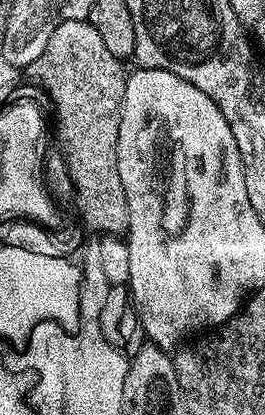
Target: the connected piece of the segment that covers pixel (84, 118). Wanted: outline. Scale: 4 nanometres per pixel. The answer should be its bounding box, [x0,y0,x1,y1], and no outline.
[23,19,129,236]

